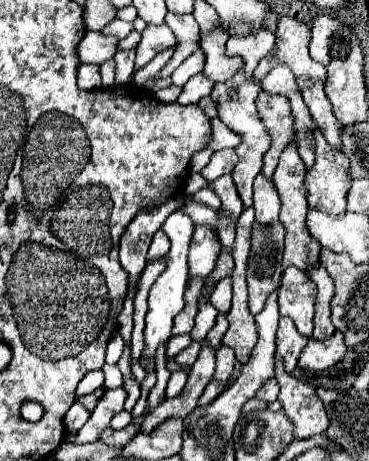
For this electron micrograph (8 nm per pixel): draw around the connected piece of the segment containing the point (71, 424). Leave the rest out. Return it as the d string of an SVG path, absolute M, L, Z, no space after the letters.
M74 402L74 404L70 406L70 410L66 412L66 416L64 416L66 430L68 430L70 434L76 434L76 432L86 424L86 420L88 420L88 418L90 418L90 412L88 412L82 404Z

